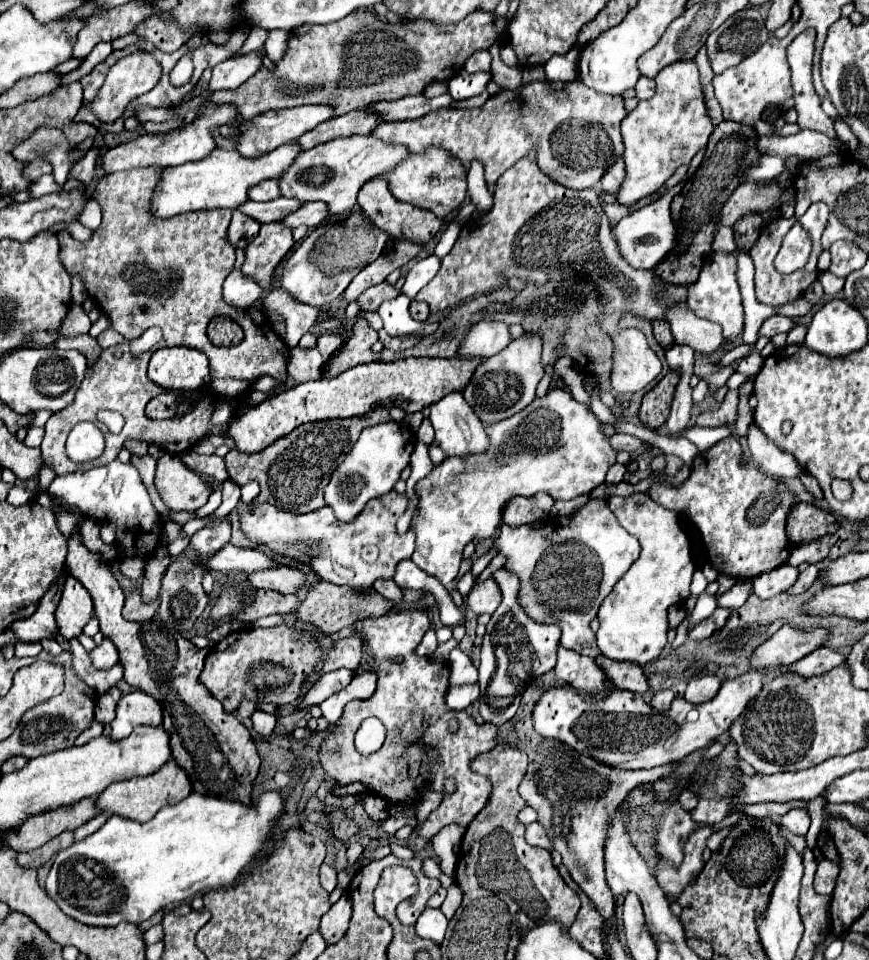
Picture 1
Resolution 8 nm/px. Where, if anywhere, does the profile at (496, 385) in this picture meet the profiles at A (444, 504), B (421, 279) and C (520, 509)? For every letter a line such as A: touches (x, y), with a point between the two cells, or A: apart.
A: touches (512, 415)
B: apart
C: apart

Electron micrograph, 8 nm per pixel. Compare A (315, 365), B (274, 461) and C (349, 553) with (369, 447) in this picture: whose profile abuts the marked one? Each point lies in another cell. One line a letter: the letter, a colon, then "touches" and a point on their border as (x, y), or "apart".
A: apart
B: touches (346, 455)
C: touches (358, 514)

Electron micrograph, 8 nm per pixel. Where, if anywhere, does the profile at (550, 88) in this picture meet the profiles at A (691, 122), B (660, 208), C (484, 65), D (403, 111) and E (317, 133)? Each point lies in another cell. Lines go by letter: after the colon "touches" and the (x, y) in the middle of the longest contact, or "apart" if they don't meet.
A: touches (621, 135)
B: apart
C: apart
D: touches (417, 117)
E: touches (374, 126)

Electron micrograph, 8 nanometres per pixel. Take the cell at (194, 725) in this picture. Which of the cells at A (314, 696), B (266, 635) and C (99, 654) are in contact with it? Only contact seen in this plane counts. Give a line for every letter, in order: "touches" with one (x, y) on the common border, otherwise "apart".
A: apart
B: touches (209, 689)
C: touches (115, 646)

